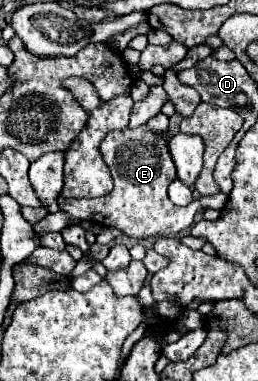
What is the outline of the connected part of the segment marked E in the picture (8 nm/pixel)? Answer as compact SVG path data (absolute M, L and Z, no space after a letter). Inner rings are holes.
M146 125L136 129L112 131L100 143L100 153L106 165L114 171L114 189L96 199L64 199L60 201L60 209L70 213L76 219L92 221L102 227L118 227L128 237L144 239L150 235L178 235L192 227L194 215L200 207L222 209L228 201L228 195L218 193L214 197L202 197L198 203L190 203L186 207L176 207L168 199L168 185L176 179L174 161L168 155L168 139L150 131Z

